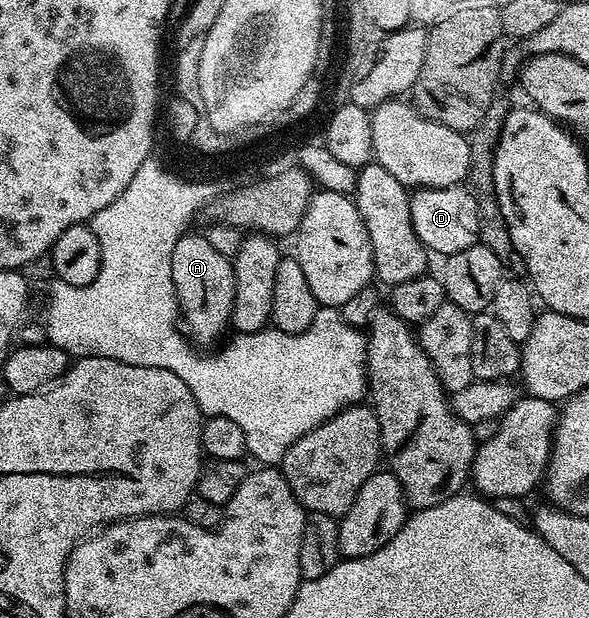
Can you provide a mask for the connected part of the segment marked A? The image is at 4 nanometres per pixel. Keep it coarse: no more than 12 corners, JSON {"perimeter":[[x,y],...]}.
{"perimeter":[[201,233],[172,248],[172,284],[191,342],[230,326],[234,263]]}

